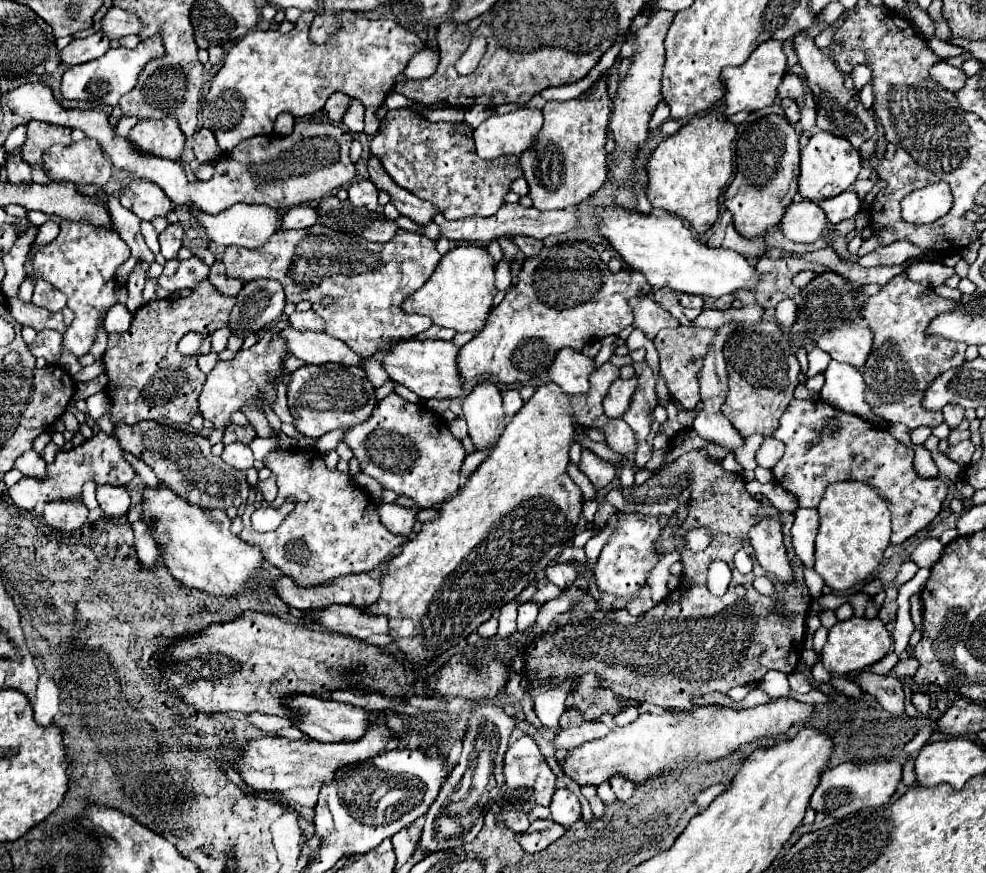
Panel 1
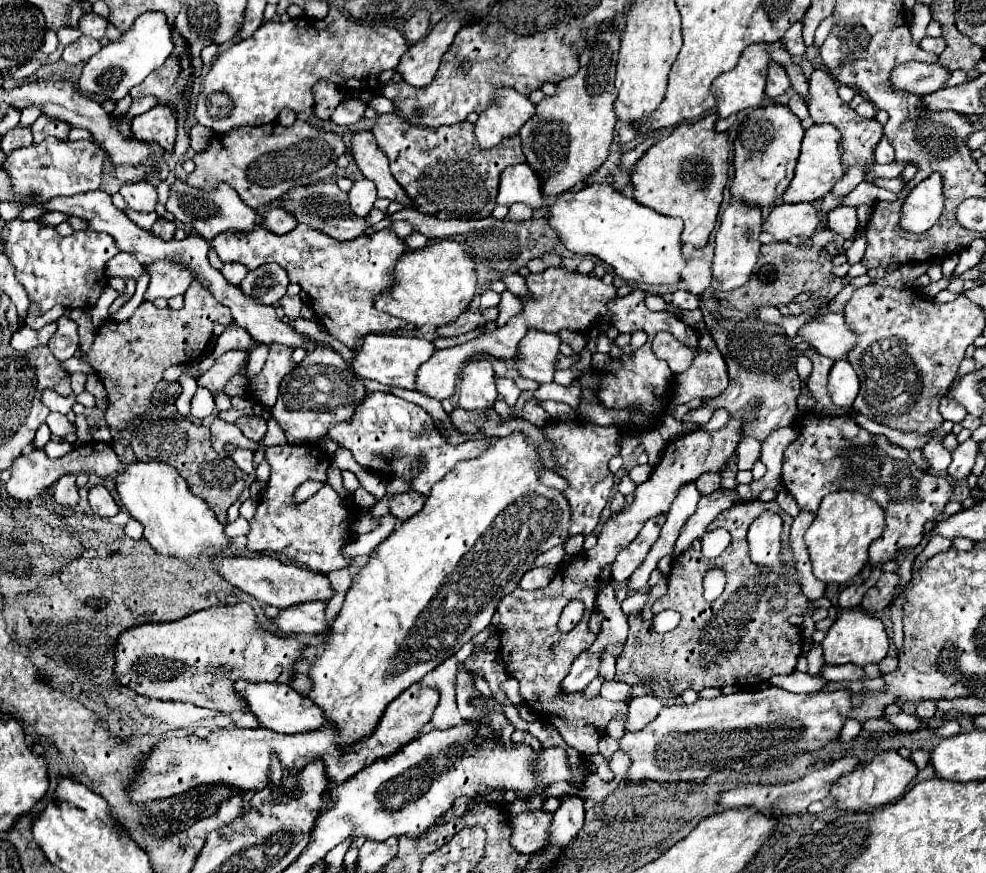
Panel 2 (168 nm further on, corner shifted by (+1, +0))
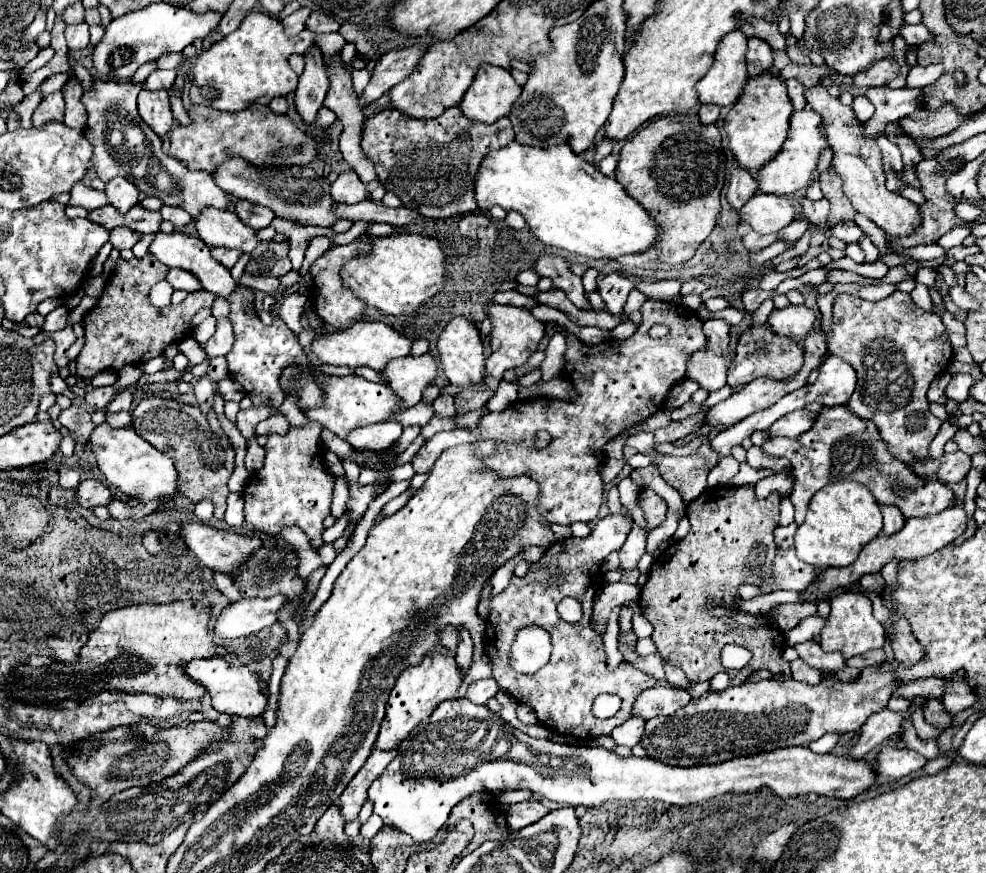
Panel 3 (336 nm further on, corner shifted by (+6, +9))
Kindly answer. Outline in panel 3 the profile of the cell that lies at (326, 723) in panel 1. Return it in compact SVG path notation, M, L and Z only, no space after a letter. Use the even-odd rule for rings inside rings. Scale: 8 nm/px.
M200 658L186 666L186 674L210 692L212 706L218 712L230 716L262 716L268 710L268 684L256 672L250 672L248 666L230 666L224 658Z

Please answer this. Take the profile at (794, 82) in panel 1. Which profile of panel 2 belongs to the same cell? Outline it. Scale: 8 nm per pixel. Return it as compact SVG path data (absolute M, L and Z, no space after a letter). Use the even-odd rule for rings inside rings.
M769 63L769 69L767 69L767 87L765 87L765 93L775 99L777 95L783 95L787 89L791 87L789 83L789 77L785 73L785 69L779 65L779 63Z

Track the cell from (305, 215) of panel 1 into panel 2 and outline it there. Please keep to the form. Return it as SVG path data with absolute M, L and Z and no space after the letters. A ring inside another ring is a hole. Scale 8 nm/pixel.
M269 207L267 211L263 211L261 223L267 231L277 233L277 235L285 235L291 229L295 229L295 225L297 225L297 221L293 221L293 217L289 217L289 213L285 213L279 207Z

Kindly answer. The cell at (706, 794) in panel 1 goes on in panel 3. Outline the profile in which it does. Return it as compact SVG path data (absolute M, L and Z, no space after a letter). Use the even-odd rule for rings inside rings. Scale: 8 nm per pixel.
M882 710L878 714L872 714L870 720L864 724L864 730L862 730L858 742L848 750L846 756L854 758L854 760L862 760L872 748L888 742L890 736L898 734L900 722L902 722L900 712Z

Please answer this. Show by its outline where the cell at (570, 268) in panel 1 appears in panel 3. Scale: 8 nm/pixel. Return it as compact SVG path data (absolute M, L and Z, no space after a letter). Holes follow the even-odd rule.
M426 352L422 356L392 360L392 364L388 364L382 374L388 380L388 386L404 400L404 404L414 406L422 400L424 390L434 384L438 366L432 352Z

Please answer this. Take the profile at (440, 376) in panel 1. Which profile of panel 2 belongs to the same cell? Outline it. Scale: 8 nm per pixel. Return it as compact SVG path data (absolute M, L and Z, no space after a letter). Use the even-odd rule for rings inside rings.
M371 333L363 339L363 345L357 349L355 359L349 361L353 373L361 379L375 379L385 385L395 385L403 389L415 389L415 373L421 363L425 363L435 353L431 341L417 337L401 337L401 335L377 335Z

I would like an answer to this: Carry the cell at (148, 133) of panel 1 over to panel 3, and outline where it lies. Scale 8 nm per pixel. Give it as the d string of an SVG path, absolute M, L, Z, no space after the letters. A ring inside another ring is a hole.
M142 90L138 94L138 112L140 118L158 134L164 136L172 128L172 110L170 110L170 100L166 90L156 90L148 92Z

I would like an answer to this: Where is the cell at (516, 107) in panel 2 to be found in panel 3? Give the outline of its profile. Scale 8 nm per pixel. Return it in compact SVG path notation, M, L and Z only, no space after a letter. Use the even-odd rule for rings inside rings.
M484 64L460 102L460 110L470 120L492 124L510 114L520 92L522 88L514 82L508 70Z

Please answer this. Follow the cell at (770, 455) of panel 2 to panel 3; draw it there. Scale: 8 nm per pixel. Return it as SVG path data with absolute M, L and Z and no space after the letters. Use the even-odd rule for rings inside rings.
M796 410L796 412L790 412L786 416L782 416L780 420L776 420L770 428L768 428L768 434L770 438L792 438L792 436L800 436L802 432L810 430L812 424L816 420L816 414L810 412L810 410Z

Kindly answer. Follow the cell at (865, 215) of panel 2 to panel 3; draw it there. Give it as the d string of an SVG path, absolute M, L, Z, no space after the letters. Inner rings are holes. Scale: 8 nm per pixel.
M865 234L858 244L865 253L865 262L866 263L871 264L878 260L879 250L871 242L868 235Z

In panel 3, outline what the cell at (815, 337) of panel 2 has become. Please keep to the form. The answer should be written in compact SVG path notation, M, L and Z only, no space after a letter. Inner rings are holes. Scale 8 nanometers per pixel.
M788 306L784 310L772 310L768 324L780 336L804 338L818 324L818 314L808 306Z

